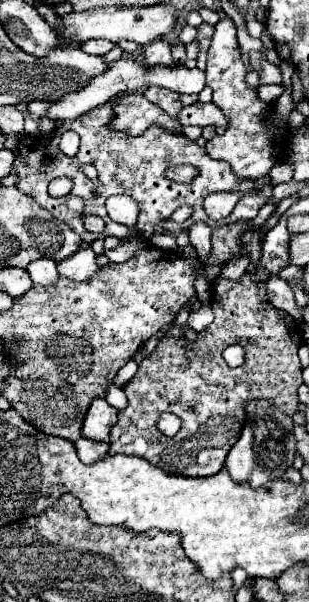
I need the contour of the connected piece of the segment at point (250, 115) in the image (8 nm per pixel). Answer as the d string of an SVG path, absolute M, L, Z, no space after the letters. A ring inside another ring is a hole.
M223 17L215 25L215 35L211 39L211 47L207 53L207 85L213 89L213 103L223 111L227 117L227 127L223 135L215 135L211 141L207 141L207 153L213 159L227 161L233 169L233 173L239 179L259 179L269 175L271 167L281 159L283 145L275 143L275 135L271 133L277 127L277 115L273 103L265 103L257 97L257 89L249 87L245 83L247 69L241 61L241 53L237 49L237 37L235 37L235 25L231 19Z

